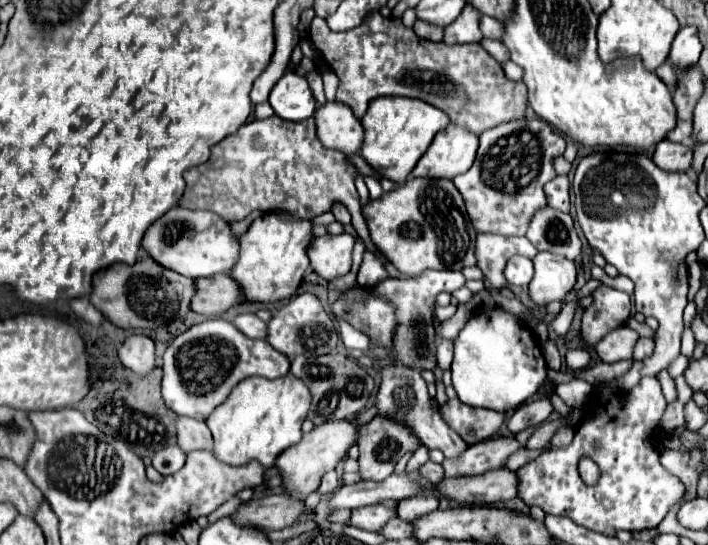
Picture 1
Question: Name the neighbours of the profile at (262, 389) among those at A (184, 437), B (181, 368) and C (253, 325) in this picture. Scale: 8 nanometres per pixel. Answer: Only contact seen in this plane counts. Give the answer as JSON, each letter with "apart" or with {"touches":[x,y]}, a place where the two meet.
{"A":{"touches":[211,434]},"B":{"touches":[238,383]},"C":"apart"}

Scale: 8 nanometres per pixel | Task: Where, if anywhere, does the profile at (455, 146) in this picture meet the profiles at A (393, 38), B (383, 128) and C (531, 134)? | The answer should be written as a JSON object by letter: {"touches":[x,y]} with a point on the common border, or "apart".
{"A":{"touches":[464,128]},"B":{"touches":[427,149]},"C":{"touches":[472,162]}}

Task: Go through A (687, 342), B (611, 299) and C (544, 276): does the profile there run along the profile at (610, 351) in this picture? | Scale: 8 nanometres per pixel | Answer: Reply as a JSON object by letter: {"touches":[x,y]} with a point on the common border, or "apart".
{"A":"apart","B":{"touches":[608,333]},"C":"apart"}

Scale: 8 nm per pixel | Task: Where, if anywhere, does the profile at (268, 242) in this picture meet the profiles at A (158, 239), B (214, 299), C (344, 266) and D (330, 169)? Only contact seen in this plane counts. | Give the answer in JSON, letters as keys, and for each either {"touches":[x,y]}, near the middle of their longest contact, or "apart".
{"A":{"touches":[237,254]},"B":{"touches":[238,286]},"C":{"touches":[306,253]},"D":{"touches":[288,214]}}

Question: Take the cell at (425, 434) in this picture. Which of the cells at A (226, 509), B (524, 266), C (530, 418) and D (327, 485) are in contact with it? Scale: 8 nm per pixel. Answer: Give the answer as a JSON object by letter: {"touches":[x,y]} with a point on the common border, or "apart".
{"A":"apart","B":"apart","C":"apart","D":"apart"}

